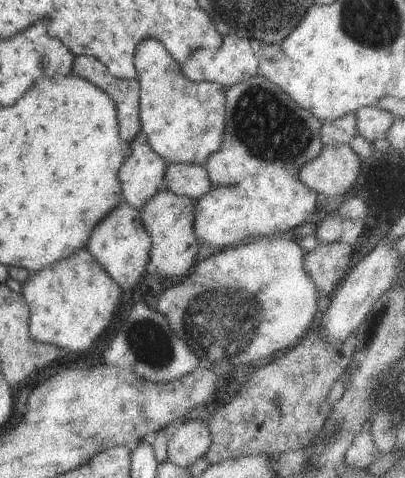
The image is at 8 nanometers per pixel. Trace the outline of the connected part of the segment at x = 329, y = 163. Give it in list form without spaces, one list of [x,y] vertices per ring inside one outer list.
[[[349,144],[323,146],[317,157],[298,169],[298,178],[319,195],[343,195],[355,186],[360,161]]]

